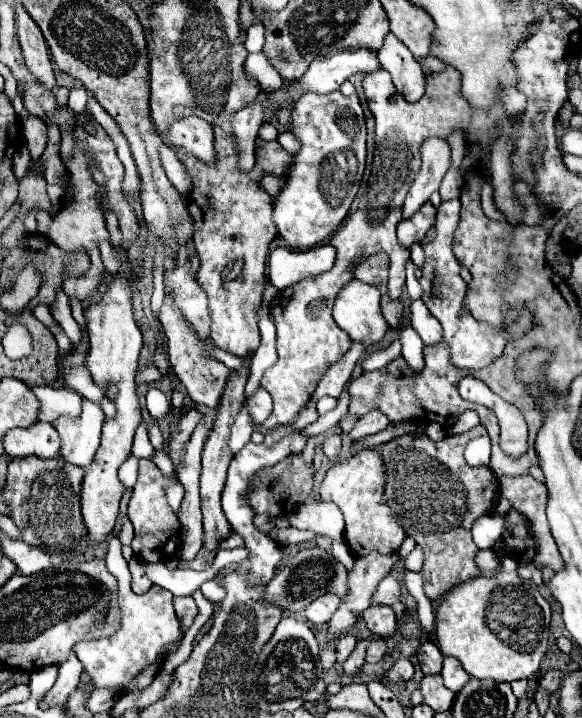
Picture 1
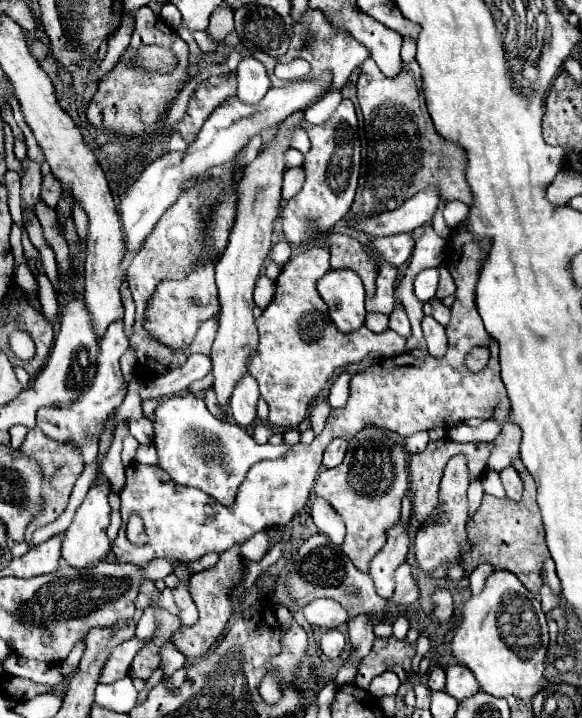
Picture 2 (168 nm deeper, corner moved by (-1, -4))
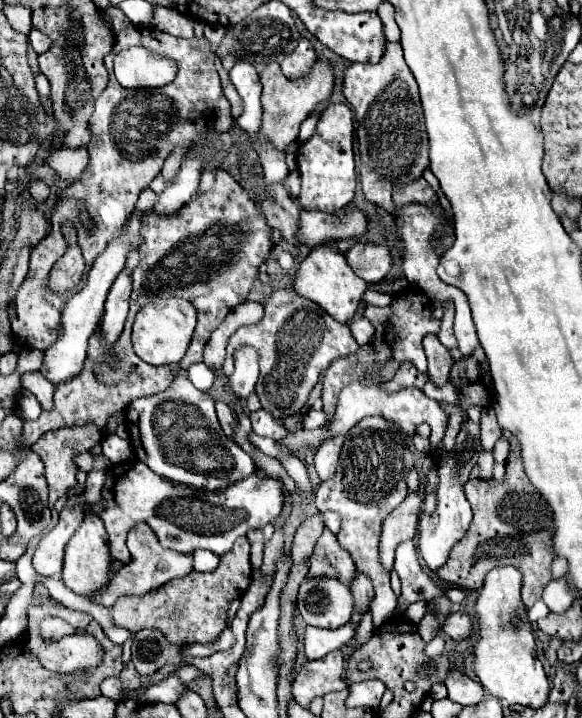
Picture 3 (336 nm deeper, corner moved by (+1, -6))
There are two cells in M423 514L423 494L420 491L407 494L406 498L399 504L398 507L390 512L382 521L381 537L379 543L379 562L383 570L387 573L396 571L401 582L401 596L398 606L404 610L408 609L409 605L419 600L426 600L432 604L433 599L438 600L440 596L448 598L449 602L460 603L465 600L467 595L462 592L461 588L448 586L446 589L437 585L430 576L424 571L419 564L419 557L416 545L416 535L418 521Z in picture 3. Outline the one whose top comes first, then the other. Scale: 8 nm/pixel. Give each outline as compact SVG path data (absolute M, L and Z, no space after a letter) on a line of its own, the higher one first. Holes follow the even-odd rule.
M407 494L398 507L382 521L379 562L383 570L393 573L395 552L403 542L416 540L418 521L423 514L423 494Z
M416 540L403 542L395 552L396 571L401 582L401 596L398 606L404 610L419 600L426 600L432 604L433 599L440 596L448 598L449 602L460 603L467 595L461 588L448 586L446 589L437 585L419 564Z

